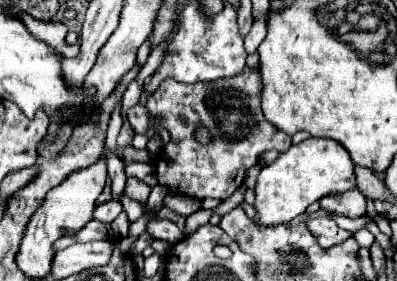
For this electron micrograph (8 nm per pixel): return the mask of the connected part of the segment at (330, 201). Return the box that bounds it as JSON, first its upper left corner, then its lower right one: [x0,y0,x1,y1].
[320,190,368,218]

